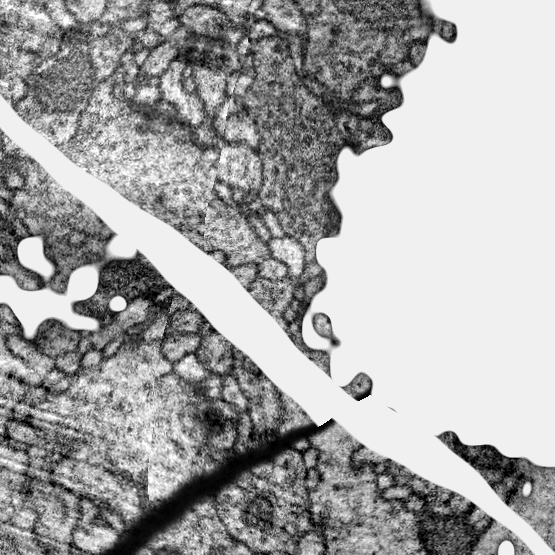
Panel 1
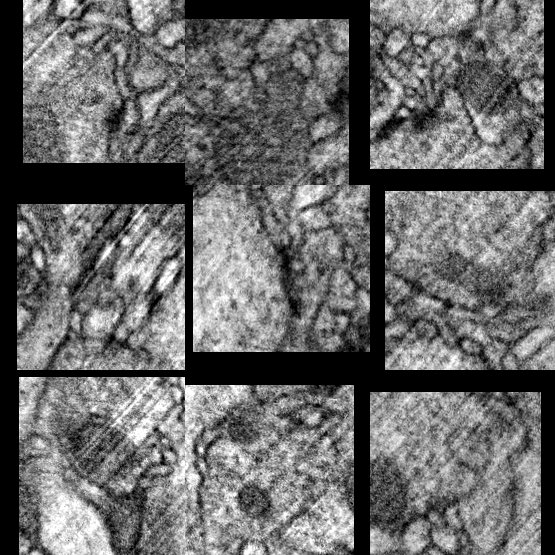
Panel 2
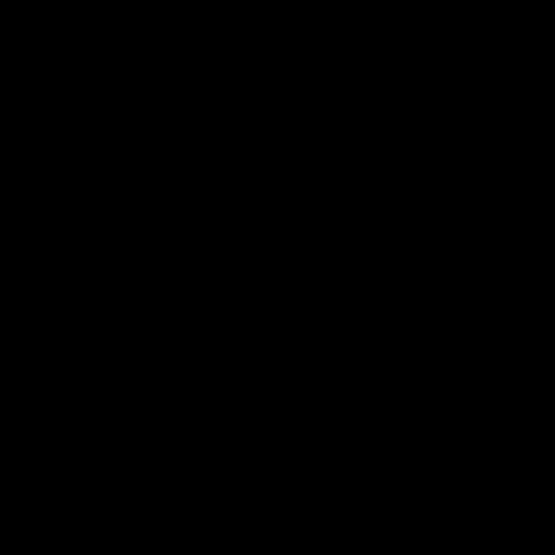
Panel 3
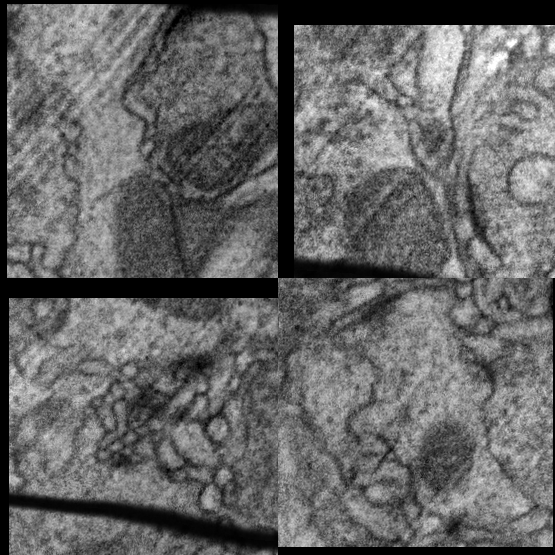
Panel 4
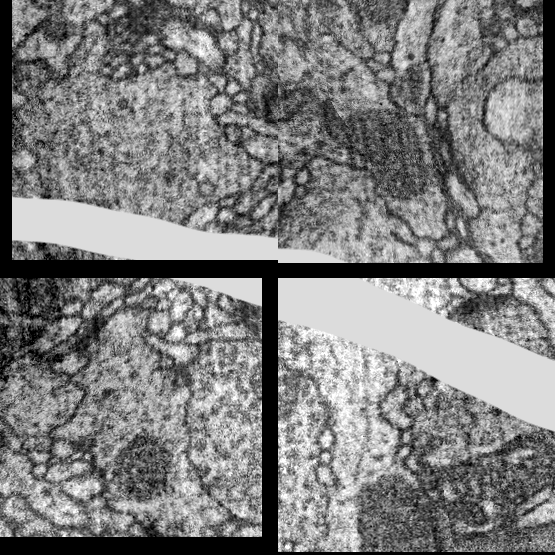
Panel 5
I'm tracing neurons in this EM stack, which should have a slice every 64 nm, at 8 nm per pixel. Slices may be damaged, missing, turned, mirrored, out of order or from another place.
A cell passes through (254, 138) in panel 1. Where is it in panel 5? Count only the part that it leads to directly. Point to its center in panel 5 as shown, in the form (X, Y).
(228, 42)

